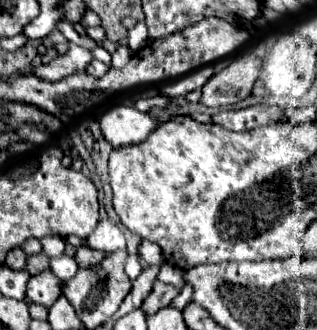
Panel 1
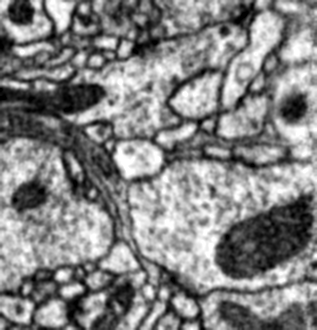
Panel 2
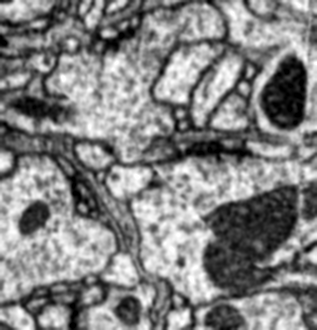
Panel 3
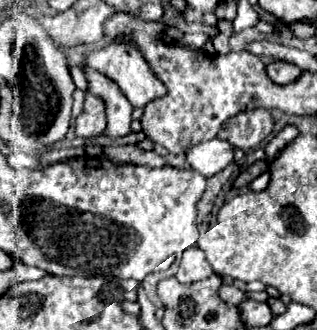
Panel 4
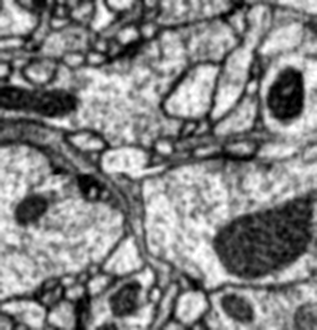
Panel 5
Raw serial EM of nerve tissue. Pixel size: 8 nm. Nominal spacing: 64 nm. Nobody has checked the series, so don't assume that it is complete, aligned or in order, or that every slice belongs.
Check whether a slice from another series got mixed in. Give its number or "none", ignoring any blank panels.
none

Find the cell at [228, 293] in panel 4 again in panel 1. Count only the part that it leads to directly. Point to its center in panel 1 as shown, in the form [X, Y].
[86, 257]

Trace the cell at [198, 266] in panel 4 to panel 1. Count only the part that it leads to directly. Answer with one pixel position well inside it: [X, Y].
[107, 238]

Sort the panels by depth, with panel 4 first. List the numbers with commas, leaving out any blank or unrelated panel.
4, 3, 5, 2, 1

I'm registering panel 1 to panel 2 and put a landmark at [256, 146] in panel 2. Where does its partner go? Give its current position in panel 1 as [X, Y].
[235, 112]

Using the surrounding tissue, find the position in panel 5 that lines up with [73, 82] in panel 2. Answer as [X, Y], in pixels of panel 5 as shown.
[56, 83]

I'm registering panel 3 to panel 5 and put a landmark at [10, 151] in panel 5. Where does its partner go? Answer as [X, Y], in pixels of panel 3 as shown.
[35, 158]

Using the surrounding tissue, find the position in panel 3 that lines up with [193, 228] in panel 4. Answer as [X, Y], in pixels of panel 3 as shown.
[141, 250]

